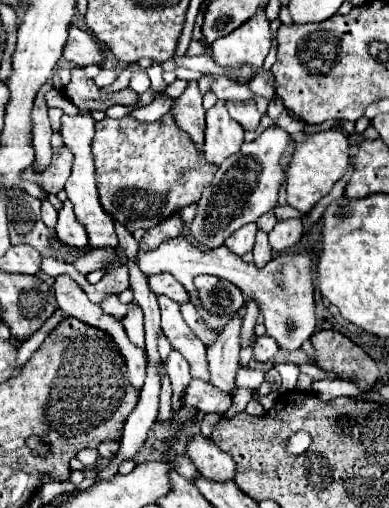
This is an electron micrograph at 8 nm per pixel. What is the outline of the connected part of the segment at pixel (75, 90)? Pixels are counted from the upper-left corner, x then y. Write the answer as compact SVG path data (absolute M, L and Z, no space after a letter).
M81 68L71 70L71 82L65 88L65 96L75 104L81 111L103 111L111 108L113 104L133 106L139 100L139 94L131 88L125 88L115 94L101 92L93 80L85 78L85 72Z

